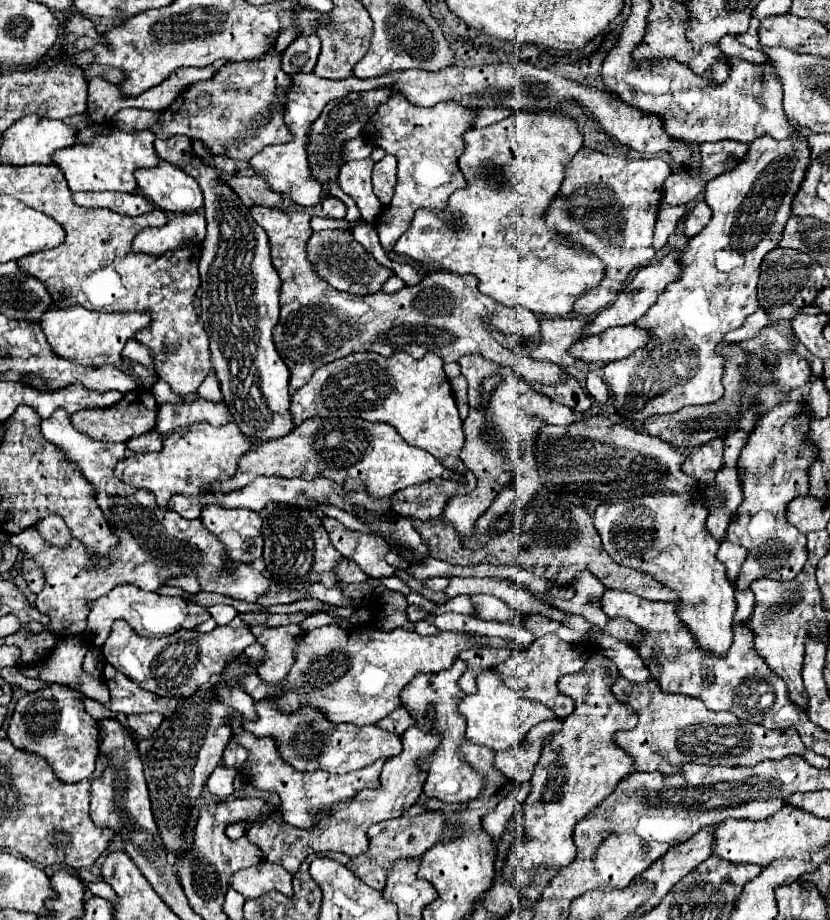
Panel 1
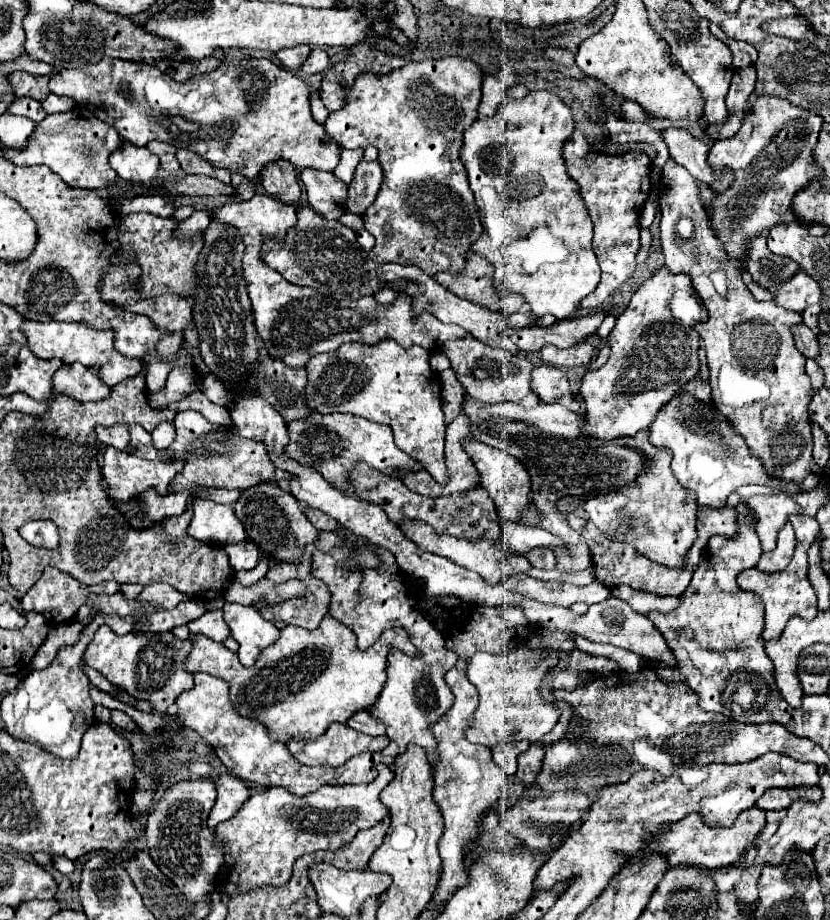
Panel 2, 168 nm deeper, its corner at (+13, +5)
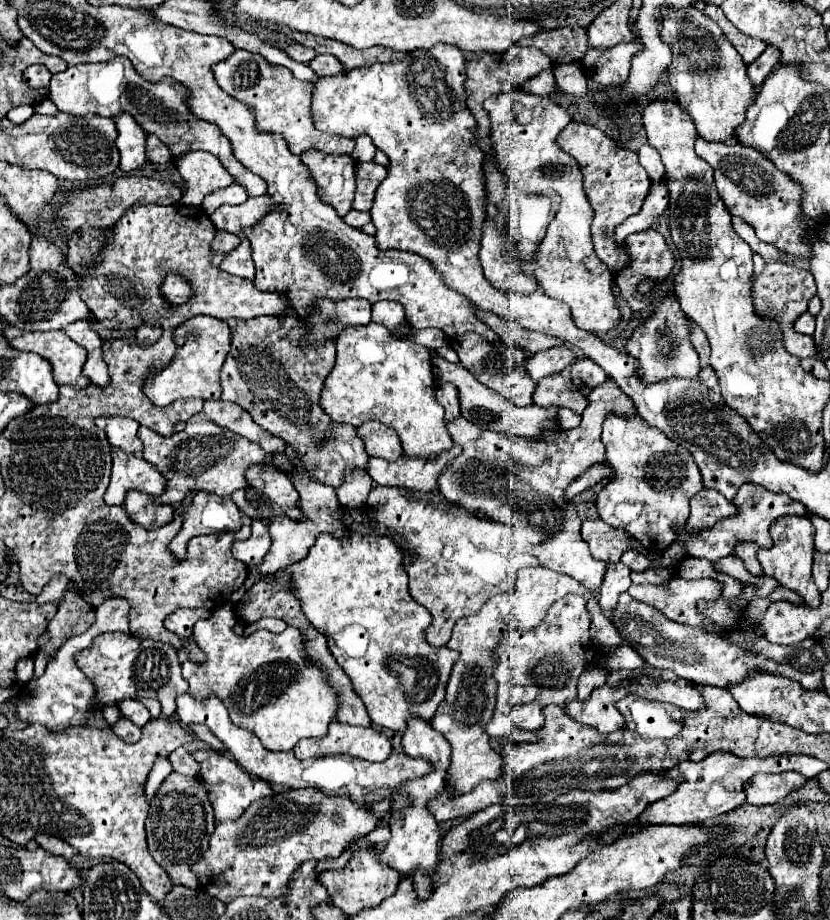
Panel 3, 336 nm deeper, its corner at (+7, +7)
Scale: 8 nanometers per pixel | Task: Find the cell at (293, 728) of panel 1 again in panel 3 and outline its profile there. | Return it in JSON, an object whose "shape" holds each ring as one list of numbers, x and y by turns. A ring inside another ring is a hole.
{"shape":[[339,721,329,723,329,733,323,739,301,739,295,747,293,753,297,759,311,759,311,757,323,757,323,755,353,755,365,761,385,761,391,755,391,741,383,733,379,733,373,727,357,727,357,725,347,725]]}

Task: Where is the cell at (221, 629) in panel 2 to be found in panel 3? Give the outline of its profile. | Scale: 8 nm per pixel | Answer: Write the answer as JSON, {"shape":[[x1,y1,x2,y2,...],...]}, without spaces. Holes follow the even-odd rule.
{"shape":[[125,633,99,635,91,647,77,653,77,665,95,685,95,699,91,701,93,711,101,711,107,705,119,705,123,699,151,697,161,703,163,717,171,717,175,713,175,699,189,689,181,675,177,651,171,645,151,639,135,639]]}

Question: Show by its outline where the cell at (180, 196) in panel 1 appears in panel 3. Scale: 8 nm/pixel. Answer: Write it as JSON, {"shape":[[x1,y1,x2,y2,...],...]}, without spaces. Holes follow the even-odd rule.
{"shape":[[127,113,115,115,113,121,115,121,117,131,119,131,119,137,117,137,117,149,121,153,119,167,123,171,133,171,133,169,143,167,147,163,147,155,145,155,147,133]]}

